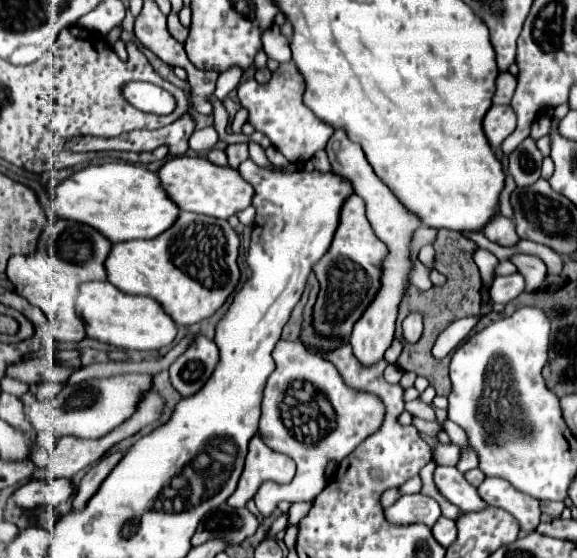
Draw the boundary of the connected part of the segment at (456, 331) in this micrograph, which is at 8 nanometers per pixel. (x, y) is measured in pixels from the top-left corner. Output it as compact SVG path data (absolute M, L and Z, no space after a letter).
M466 317L460 321L454 321L448 329L444 329L444 333L440 333L440 337L436 339L436 345L432 349L434 357L446 357L452 349L456 349L470 333L470 329L476 325L478 317Z

